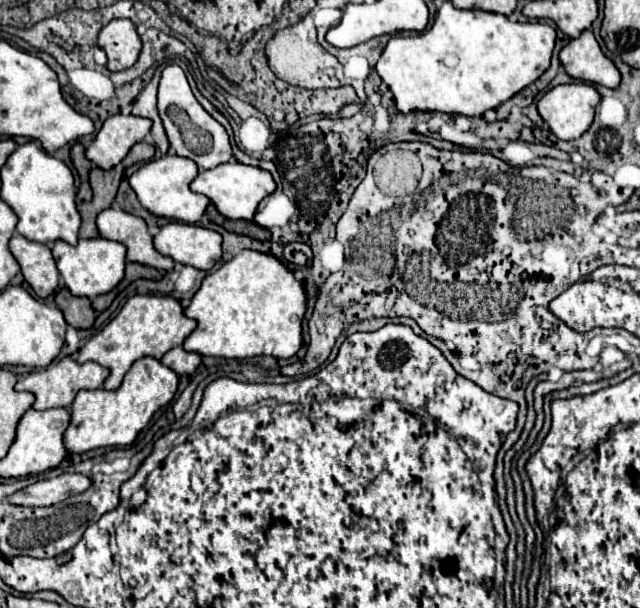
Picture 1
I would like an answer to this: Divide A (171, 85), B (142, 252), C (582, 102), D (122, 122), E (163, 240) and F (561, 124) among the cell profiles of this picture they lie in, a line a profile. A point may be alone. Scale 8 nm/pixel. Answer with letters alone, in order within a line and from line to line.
A
B
C F
D
E

